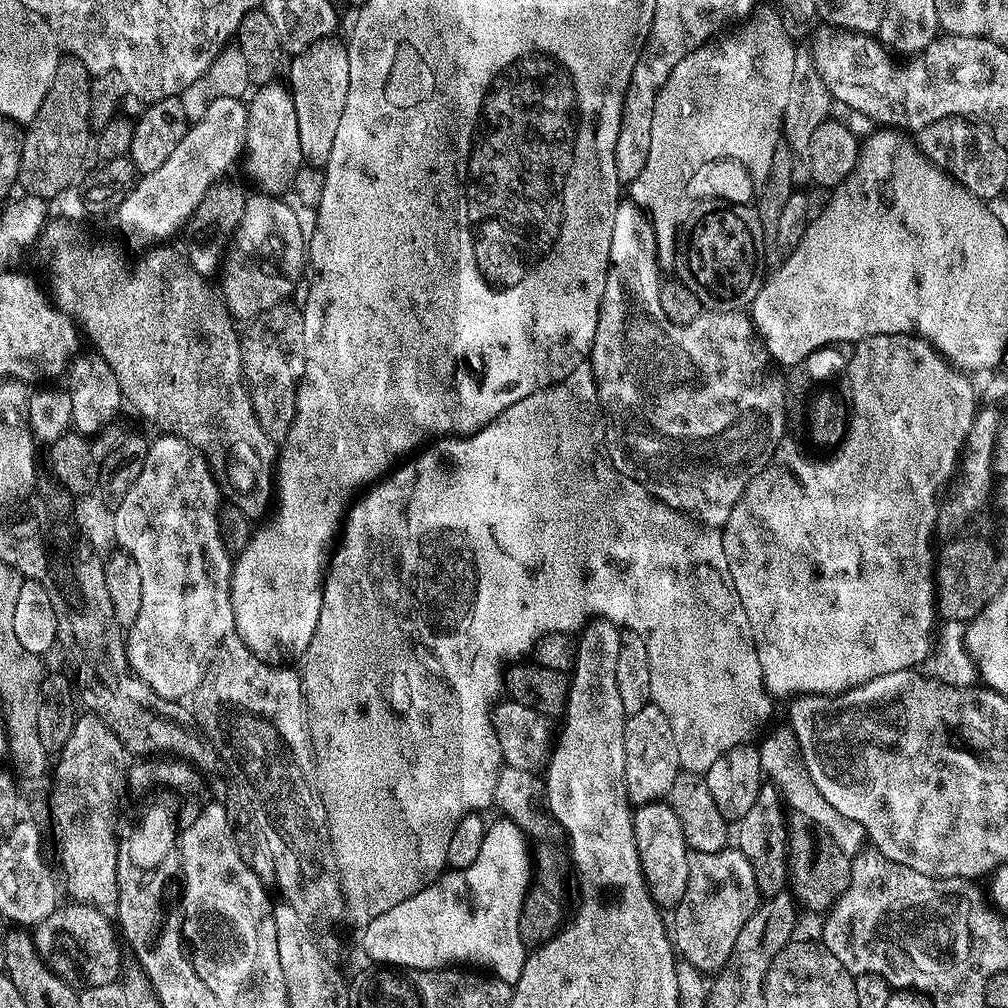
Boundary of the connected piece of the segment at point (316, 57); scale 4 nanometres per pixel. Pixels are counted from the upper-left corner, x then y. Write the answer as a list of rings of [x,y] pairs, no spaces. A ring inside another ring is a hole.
[[[336,38],[314,42],[304,53],[291,60],[287,87],[292,94],[298,120],[298,139],[303,163],[310,168],[323,168],[330,158],[334,137],[338,135],[338,121],[346,106],[346,90],[350,90],[350,58],[347,47]]]

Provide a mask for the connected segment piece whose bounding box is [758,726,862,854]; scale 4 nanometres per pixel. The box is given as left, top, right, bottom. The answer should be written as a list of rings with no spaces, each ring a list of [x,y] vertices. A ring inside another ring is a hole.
[[[783,727],[774,729],[761,744],[758,744],[761,769],[767,775],[769,772],[773,776],[769,777],[775,781],[783,799],[793,811],[806,814],[806,818],[810,818],[817,828],[828,832],[830,838],[834,838],[836,845],[844,852],[849,854],[859,853],[862,848],[862,845],[860,845],[860,836],[862,840],[861,829],[850,826],[849,821],[845,820],[844,816],[816,789],[814,782],[804,769],[804,761],[796,742],[796,733],[792,731],[791,727]]]

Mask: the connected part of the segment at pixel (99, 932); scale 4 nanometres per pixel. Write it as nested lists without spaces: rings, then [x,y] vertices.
[[[88,902],[69,903],[65,908],[57,906],[35,925],[36,932],[33,931],[31,937],[36,955],[51,972],[69,982],[88,980],[84,982],[89,985],[117,983],[122,976],[120,944],[108,922],[109,915],[99,910],[94,912],[93,905]]]

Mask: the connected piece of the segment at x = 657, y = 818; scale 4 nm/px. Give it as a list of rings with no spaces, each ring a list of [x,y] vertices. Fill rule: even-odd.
[[[655,800],[649,804],[639,805],[633,811],[632,825],[642,874],[653,900],[661,909],[675,909],[682,894],[686,894],[686,874],[690,855],[688,843],[682,834],[682,822],[678,822],[678,814],[674,814],[671,804],[664,800]]]

